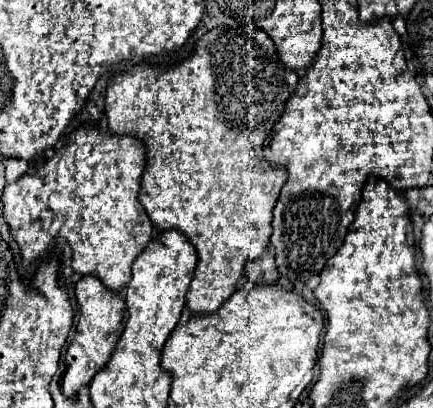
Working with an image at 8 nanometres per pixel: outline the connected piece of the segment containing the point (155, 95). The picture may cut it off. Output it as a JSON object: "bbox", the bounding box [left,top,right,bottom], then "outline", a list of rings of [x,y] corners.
{"bbox":[105,26,291,314],"outline":[[[227,26],[213,28],[195,44],[193,54],[189,58],[185,58],[183,62],[177,62],[177,64],[171,64],[171,66],[135,64],[127,72],[115,74],[107,84],[105,114],[107,114],[107,120],[109,120],[109,130],[115,132],[115,134],[133,134],[147,148],[147,162],[145,162],[145,170],[143,170],[143,176],[141,176],[139,202],[143,204],[143,208],[147,210],[151,222],[159,230],[171,230],[171,228],[181,230],[197,250],[199,264],[197,264],[193,282],[191,282],[189,292],[187,292],[187,306],[191,308],[193,314],[211,314],[211,312],[215,312],[235,292],[237,284],[243,280],[247,260],[259,256],[269,244],[273,206],[275,206],[275,202],[279,198],[279,192],[281,192],[285,180],[287,180],[287,170],[283,166],[273,166],[271,162],[267,162],[265,156],[263,156],[263,146],[265,146],[265,138],[269,136],[271,128],[275,126],[275,122],[283,114],[283,108],[285,108],[285,102],[287,102],[289,96],[291,96],[291,92],[289,92],[287,82],[285,82],[285,66],[279,60],[279,54],[277,54],[277,48],[275,48],[273,40],[261,28],[249,28],[245,32],[235,32],[235,30],[231,30]]]}

